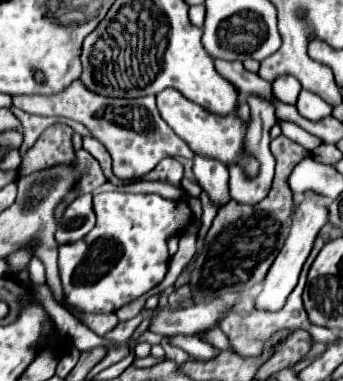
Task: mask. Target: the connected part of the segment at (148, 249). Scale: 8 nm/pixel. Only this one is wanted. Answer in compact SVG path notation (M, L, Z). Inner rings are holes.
M108 192L94 196L96 226L78 242L58 246L58 268L62 276L62 286L66 302L84 312L108 314L116 312L120 306L132 302L134 298L146 294L150 288L162 282L168 270L168 238L174 234L184 234L192 222L192 210L184 200L166 200L156 194L122 194Z

